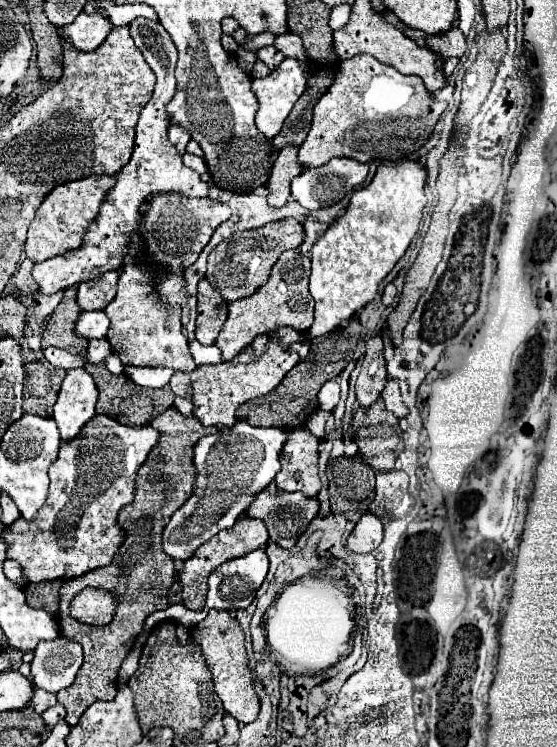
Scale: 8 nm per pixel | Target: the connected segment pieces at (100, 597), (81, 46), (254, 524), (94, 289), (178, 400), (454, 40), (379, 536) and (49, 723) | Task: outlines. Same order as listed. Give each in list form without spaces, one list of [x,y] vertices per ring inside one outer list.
[[[85,588],[79,592],[71,606],[71,616],[79,622],[93,624],[93,626],[105,626],[113,620],[117,600],[105,592],[105,590],[89,590]]]
[[[81,12],[75,18],[75,22],[61,28],[63,38],[67,38],[71,42],[71,46],[81,52],[97,50],[109,32],[111,32],[111,24],[105,16],[101,16],[101,14],[89,16],[85,12]]]
[[[241,516],[241,518],[237,518],[233,528],[221,530],[221,534],[215,534],[209,542],[201,544],[197,554],[193,554],[193,558],[189,558],[183,564],[183,570],[179,572],[179,582],[183,588],[183,606],[189,610],[203,610],[205,594],[207,594],[207,576],[227,560],[241,558],[241,556],[249,554],[251,550],[263,550],[267,546],[267,540],[269,540],[269,534],[267,534],[265,522],[251,520],[249,516]]]
[[[105,272],[105,274],[101,274],[89,282],[79,284],[77,304],[87,312],[89,310],[105,310],[105,306],[115,296],[117,280],[119,280],[117,272]]]
[[[176,396],[174,406],[183,416],[193,416],[193,402],[189,396]]]
[[[451,28],[445,36],[431,36],[427,40],[427,44],[437,50],[439,54],[443,54],[445,58],[451,58],[451,56],[463,56],[465,54],[465,36],[459,28]]]
[[[365,514],[349,534],[347,550],[355,554],[369,554],[381,544],[381,540],[383,540],[383,520],[373,514]]]
[[[55,704],[53,708],[43,712],[43,722],[47,728],[53,728],[59,720],[63,720],[63,706],[61,704]]]

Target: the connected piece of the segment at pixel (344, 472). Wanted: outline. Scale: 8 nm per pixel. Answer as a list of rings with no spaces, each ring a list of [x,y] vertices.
[[[359,454],[335,458],[327,464],[331,512],[357,522],[375,498],[375,472]]]

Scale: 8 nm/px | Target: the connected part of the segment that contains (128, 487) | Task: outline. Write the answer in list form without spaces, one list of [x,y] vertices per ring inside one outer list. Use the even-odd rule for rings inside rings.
[[[97,414],[81,428],[81,434],[77,434],[73,442],[63,444],[59,448],[59,456],[49,468],[49,478],[51,478],[49,496],[43,508],[39,510],[37,518],[33,522],[17,518],[17,522],[13,522],[1,534],[1,538],[5,538],[7,558],[21,564],[23,576],[29,582],[77,578],[81,574],[87,574],[89,570],[107,566],[113,560],[113,554],[125,540],[117,524],[117,514],[125,504],[133,500],[137,470],[141,468],[141,464],[145,462],[147,454],[151,452],[151,448],[159,438],[161,432],[155,430],[153,426],[141,426],[141,428],[123,426],[105,414]]]

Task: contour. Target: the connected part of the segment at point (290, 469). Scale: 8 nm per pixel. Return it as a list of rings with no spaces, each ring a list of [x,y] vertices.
[[[295,428],[281,450],[281,470],[275,476],[275,492],[303,492],[315,498],[321,490],[317,476],[319,440],[307,428]]]

